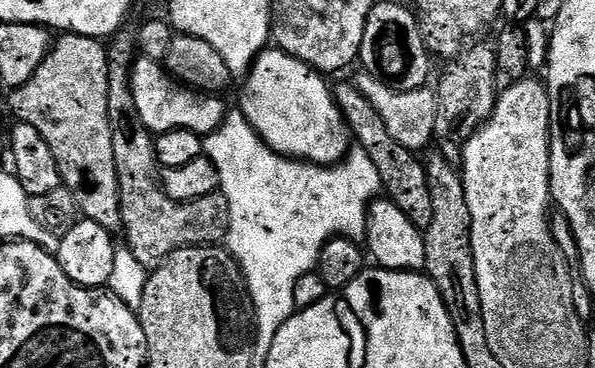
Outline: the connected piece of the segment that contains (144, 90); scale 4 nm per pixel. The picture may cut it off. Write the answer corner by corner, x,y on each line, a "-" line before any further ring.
137,59
132,66
132,93
138,106
140,123
152,134
169,132
170,130
190,130
197,132
201,138
215,132
224,121
226,107
221,97
207,92
198,92
173,78
157,61

